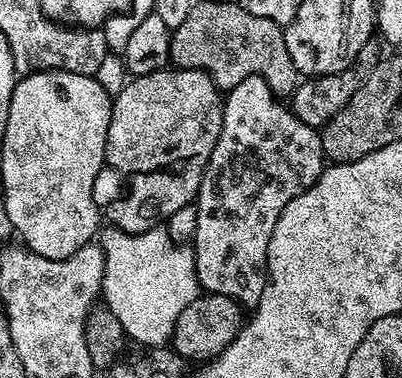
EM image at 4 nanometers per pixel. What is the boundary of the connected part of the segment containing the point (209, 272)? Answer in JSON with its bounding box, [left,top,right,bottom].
[191,77,327,307]

